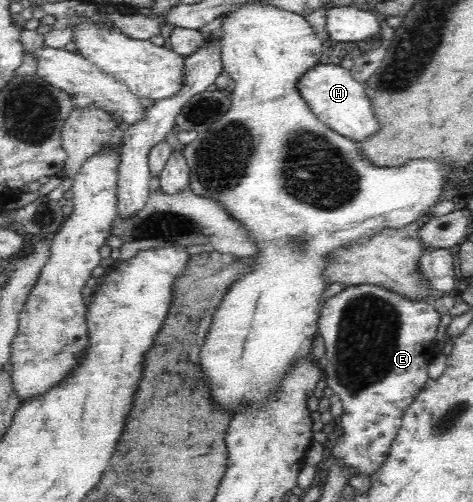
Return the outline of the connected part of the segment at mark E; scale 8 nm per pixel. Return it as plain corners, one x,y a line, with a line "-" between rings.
357,285
347,287
331,296
319,307
318,332
324,339
326,351
326,393
339,395
343,411
340,415
341,435
333,445
332,455
349,464
351,474
371,475
383,463
391,440
398,432
403,410
421,392
431,378
428,367
437,357
435,337
441,325
441,315
434,305
411,301
383,287

